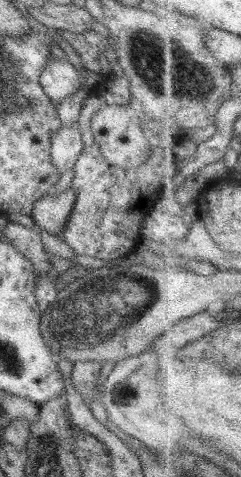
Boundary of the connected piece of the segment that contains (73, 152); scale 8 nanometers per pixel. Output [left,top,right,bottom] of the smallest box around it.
[50,124,83,174]

